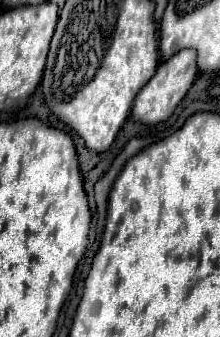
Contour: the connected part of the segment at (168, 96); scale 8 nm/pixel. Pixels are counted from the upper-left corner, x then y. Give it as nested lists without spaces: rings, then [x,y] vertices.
[[[194,49],[178,51],[174,57],[170,57],[168,61],[164,61],[158,67],[158,71],[150,79],[150,83],[146,83],[146,87],[142,87],[142,91],[136,95],[134,107],[132,107],[132,117],[136,121],[140,121],[140,123],[146,123],[146,125],[154,125],[154,123],[166,121],[174,113],[178,103],[184,99],[188,89],[192,87],[192,83],[196,79],[196,73],[198,73],[198,67],[196,67]]]

